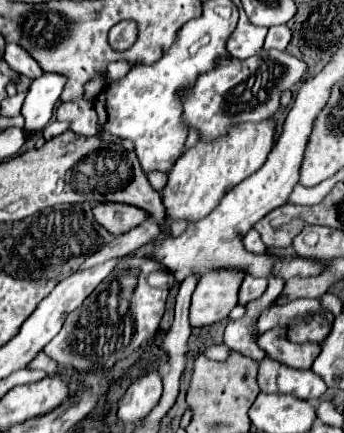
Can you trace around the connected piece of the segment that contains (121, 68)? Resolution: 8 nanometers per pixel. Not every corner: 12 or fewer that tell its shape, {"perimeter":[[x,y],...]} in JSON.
{"perimeter":[[112,61],[106,83],[122,79],[134,63]]}

